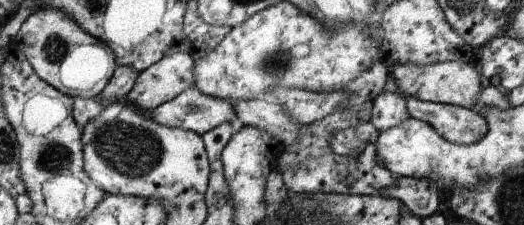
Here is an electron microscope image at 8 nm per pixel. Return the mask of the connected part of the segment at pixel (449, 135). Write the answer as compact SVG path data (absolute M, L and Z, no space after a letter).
M406 93L403 96L408 101L409 116L420 120L423 113L418 111L429 111L429 115L425 115L425 121L429 121L429 125L449 143L471 145L477 143L487 133L489 128L487 115L457 105L422 102L409 97Z

